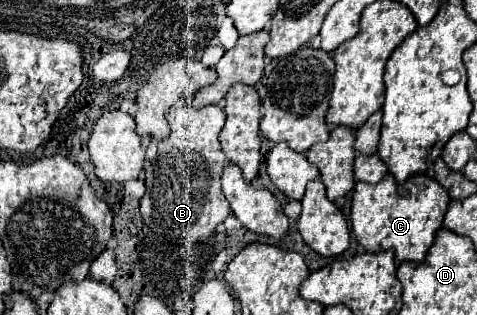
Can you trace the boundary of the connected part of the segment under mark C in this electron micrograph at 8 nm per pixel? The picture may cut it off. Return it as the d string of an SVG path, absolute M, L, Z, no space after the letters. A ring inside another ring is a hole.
M386 174L380 184L356 184L352 200L352 230L358 244L372 254L392 250L398 262L424 262L436 232L442 228L442 216L450 204L446 190L428 176L412 176L402 184L404 196L394 176Z

